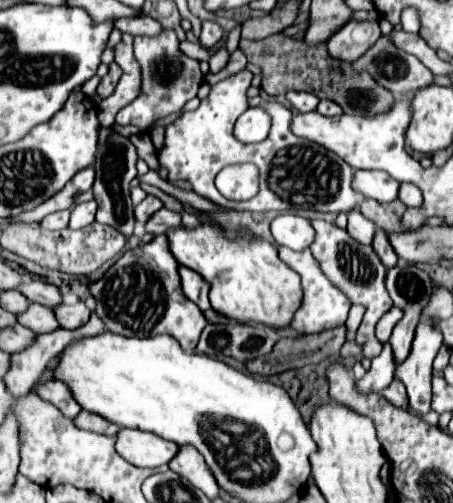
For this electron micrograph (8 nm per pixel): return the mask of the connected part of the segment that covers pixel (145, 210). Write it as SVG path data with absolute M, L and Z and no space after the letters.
M146 196L138 206L136 206L136 210L134 210L134 214L136 214L136 220L138 222L146 222L154 212L158 212L160 208L162 208L164 204L162 204L162 200L160 198L154 198L154 196Z

